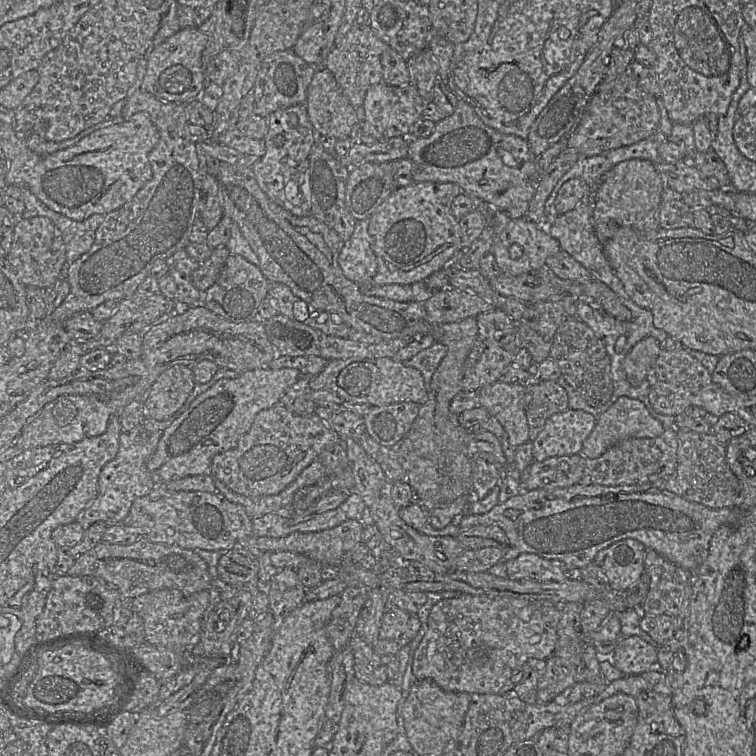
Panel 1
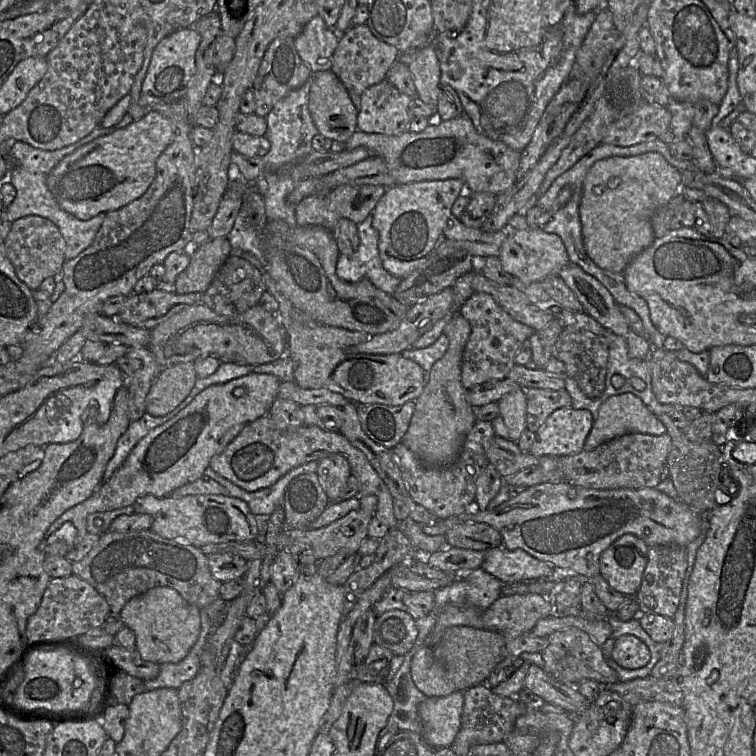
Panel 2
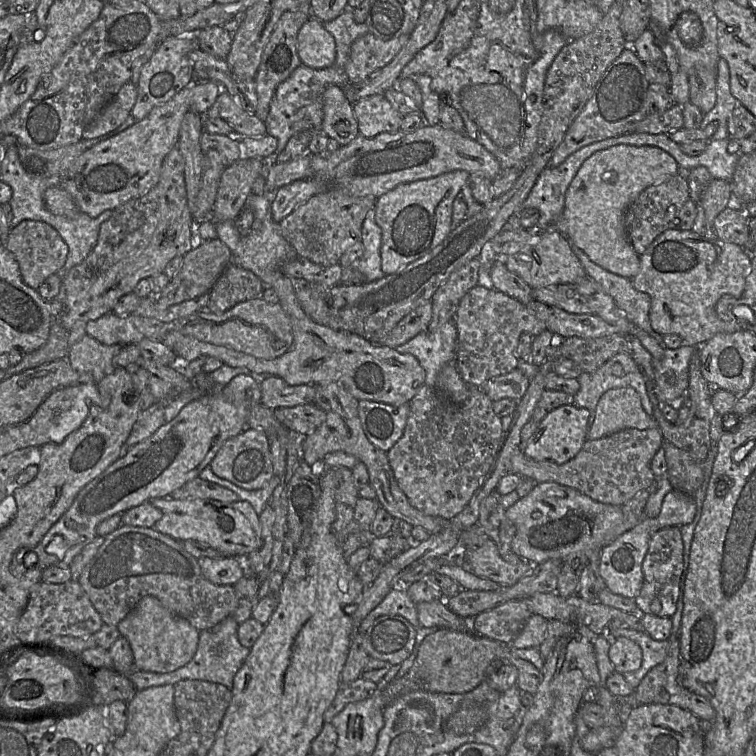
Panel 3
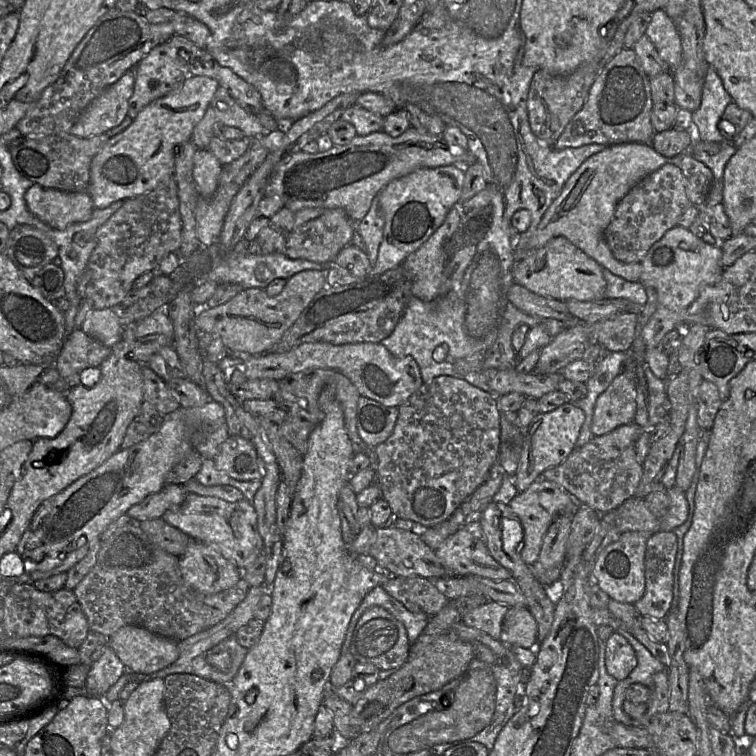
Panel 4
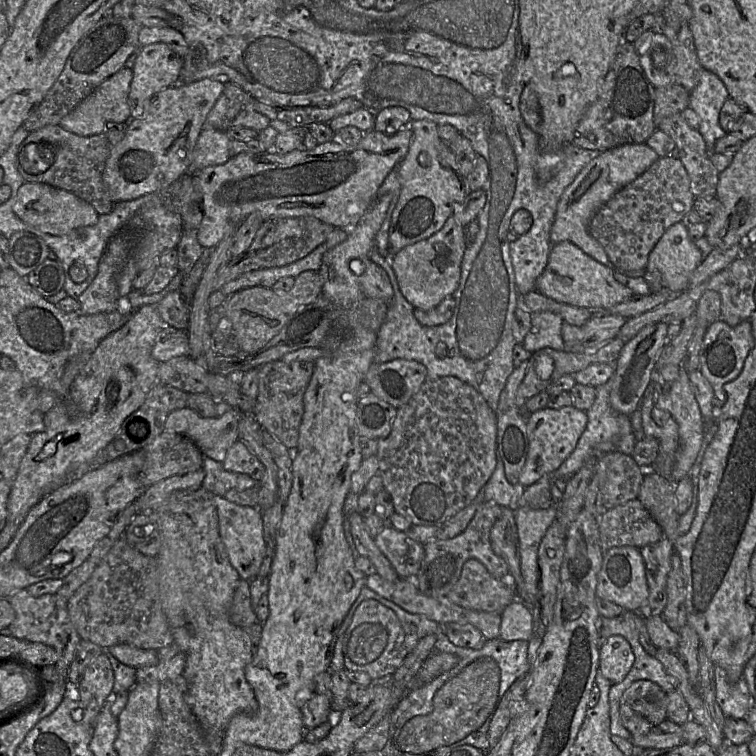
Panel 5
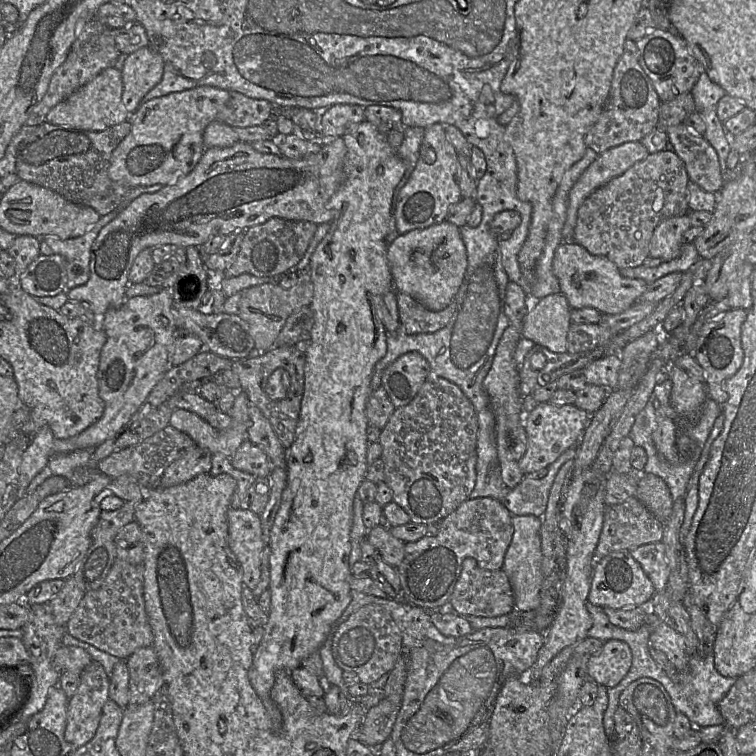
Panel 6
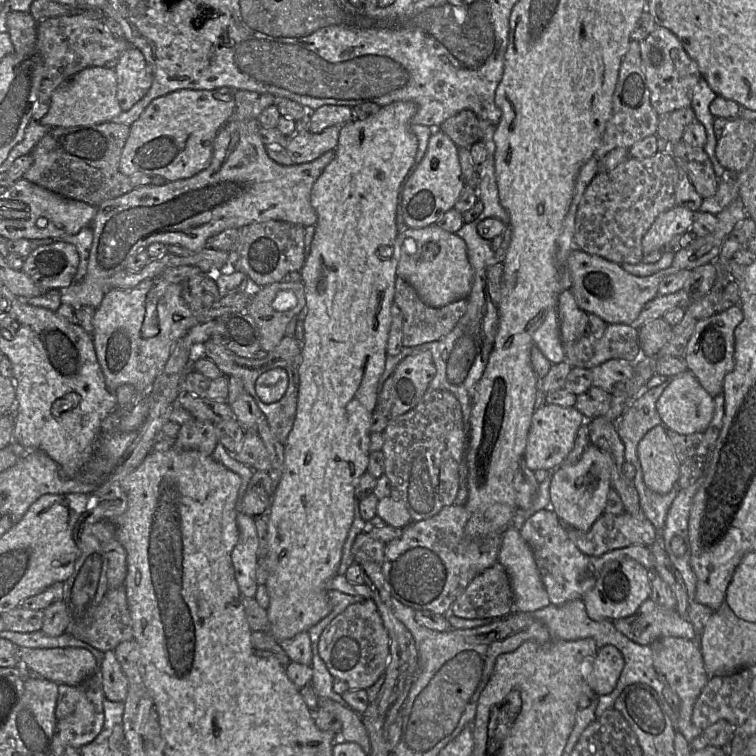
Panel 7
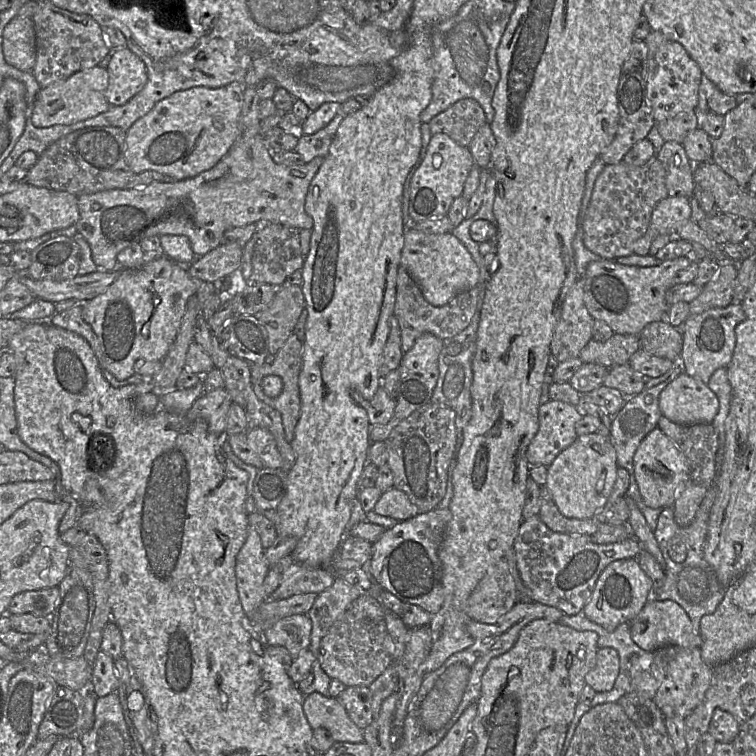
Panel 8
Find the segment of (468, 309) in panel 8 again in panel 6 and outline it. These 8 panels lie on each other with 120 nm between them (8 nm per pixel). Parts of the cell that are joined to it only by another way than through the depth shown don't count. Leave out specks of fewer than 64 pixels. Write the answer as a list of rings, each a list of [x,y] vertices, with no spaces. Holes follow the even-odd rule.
[[[396,293],[400,323],[408,335],[431,334],[447,326],[456,310],[455,299],[440,312],[425,308],[408,294]]]

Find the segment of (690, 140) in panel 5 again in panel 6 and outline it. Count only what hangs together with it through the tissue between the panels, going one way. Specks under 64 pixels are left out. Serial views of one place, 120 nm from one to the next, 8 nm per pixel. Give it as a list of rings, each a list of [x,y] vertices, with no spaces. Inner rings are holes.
[[[684,123],[669,127],[666,132],[673,150],[685,164],[689,180],[706,192],[718,193],[723,174],[713,146]]]

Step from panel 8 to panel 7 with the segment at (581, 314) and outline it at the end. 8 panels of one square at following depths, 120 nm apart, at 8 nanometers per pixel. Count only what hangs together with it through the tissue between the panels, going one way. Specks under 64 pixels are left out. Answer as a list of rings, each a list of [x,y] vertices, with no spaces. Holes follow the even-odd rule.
[[[571,288],[560,293],[557,313],[560,337],[564,348],[567,344],[573,344],[587,334],[588,313],[577,305]]]

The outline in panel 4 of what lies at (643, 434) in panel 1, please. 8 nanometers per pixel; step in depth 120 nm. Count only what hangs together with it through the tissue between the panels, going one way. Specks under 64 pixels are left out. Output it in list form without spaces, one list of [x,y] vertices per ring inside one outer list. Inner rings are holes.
[[[631,355],[627,367],[597,399],[592,418],[592,433],[603,436],[634,422],[637,411],[636,361]]]

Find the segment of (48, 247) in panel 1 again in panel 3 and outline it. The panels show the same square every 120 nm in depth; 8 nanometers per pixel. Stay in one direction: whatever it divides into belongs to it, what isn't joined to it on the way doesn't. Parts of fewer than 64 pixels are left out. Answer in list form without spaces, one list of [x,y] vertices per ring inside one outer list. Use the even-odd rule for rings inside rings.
[[[23,220],[10,229],[4,245],[17,261],[24,283],[35,290],[50,275],[62,270],[68,254],[68,247],[59,233],[49,224],[36,220]]]

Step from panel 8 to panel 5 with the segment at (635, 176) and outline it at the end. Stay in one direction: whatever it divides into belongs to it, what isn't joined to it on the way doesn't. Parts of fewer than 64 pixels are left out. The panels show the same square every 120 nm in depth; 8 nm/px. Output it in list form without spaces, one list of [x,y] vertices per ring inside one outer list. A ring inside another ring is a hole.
[[[659,157],[643,174],[616,192],[592,217],[589,233],[604,248],[614,270],[646,270],[649,254],[665,231],[683,220],[693,209],[695,196],[690,188],[690,178],[679,158]]]

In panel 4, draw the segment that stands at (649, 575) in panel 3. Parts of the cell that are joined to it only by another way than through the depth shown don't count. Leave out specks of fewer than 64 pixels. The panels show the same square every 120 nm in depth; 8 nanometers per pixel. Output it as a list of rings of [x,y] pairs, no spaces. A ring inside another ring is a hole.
[[[658,531],[647,540],[645,593],[634,604],[643,617],[665,619],[672,606],[677,548],[677,537],[673,531]]]

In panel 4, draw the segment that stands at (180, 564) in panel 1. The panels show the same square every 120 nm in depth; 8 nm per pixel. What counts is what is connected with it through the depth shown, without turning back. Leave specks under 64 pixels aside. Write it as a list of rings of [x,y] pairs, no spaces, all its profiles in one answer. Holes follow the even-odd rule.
[[[132,521],[102,543],[95,565],[73,592],[88,620],[90,631],[110,637],[123,626],[137,625],[154,634],[181,641],[223,621],[245,599],[249,588],[247,581],[241,578],[235,586],[215,594],[193,589],[182,577],[179,557],[154,544],[137,522]]]

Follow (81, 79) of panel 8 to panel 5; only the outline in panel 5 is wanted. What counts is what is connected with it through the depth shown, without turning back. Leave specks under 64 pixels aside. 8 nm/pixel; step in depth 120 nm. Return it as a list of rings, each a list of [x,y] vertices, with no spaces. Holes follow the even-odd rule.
[[[123,67],[104,80],[90,95],[83,99],[69,114],[62,118],[59,125],[79,136],[92,136],[106,131],[118,124],[127,124],[130,109],[127,103],[133,71]]]

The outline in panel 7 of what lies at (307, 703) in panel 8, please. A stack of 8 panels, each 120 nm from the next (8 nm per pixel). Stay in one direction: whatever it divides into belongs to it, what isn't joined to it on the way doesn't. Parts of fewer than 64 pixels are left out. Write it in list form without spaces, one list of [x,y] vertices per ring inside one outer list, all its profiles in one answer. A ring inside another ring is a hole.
[[[319,698],[316,709],[333,713],[341,722],[341,730],[336,735],[336,741],[355,742],[370,755],[371,744],[367,730],[362,721],[362,715],[352,710],[348,705],[342,705],[329,698]]]

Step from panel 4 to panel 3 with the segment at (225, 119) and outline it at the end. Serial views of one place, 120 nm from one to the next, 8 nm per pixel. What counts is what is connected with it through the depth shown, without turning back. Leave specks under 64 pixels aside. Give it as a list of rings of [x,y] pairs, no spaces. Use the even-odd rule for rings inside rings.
[[[222,89],[214,104],[202,116],[225,120],[233,128],[235,138],[263,137],[267,134],[265,123],[254,113],[245,111],[227,91]]]

